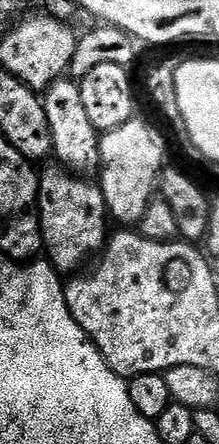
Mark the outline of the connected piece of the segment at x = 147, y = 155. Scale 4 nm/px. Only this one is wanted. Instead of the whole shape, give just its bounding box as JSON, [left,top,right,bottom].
[98,116,168,228]

